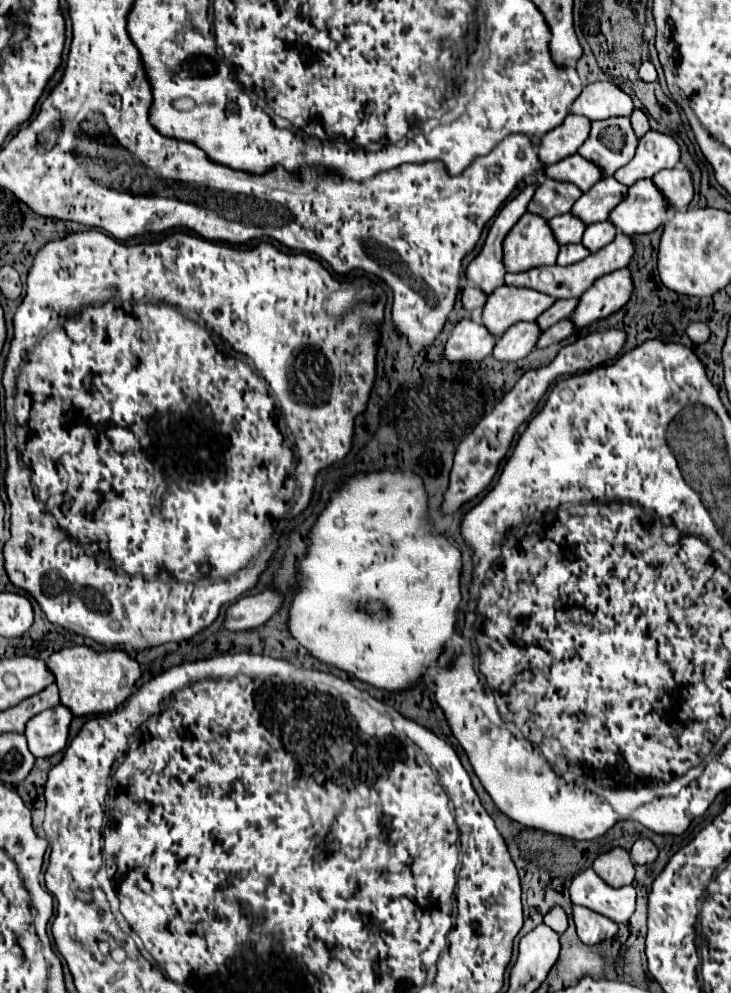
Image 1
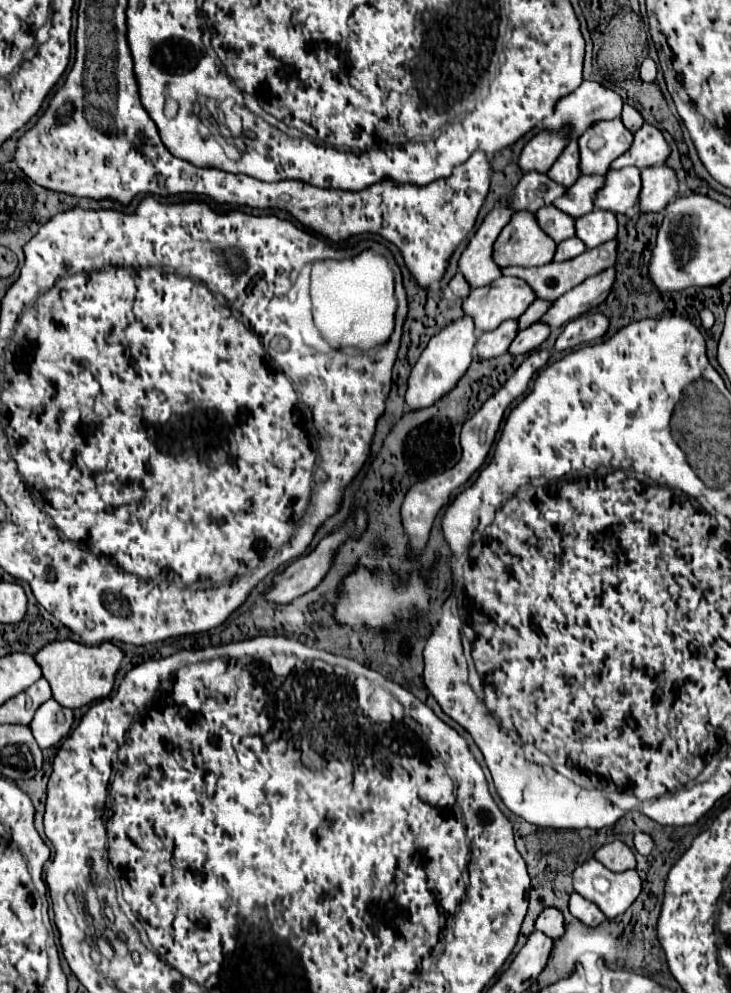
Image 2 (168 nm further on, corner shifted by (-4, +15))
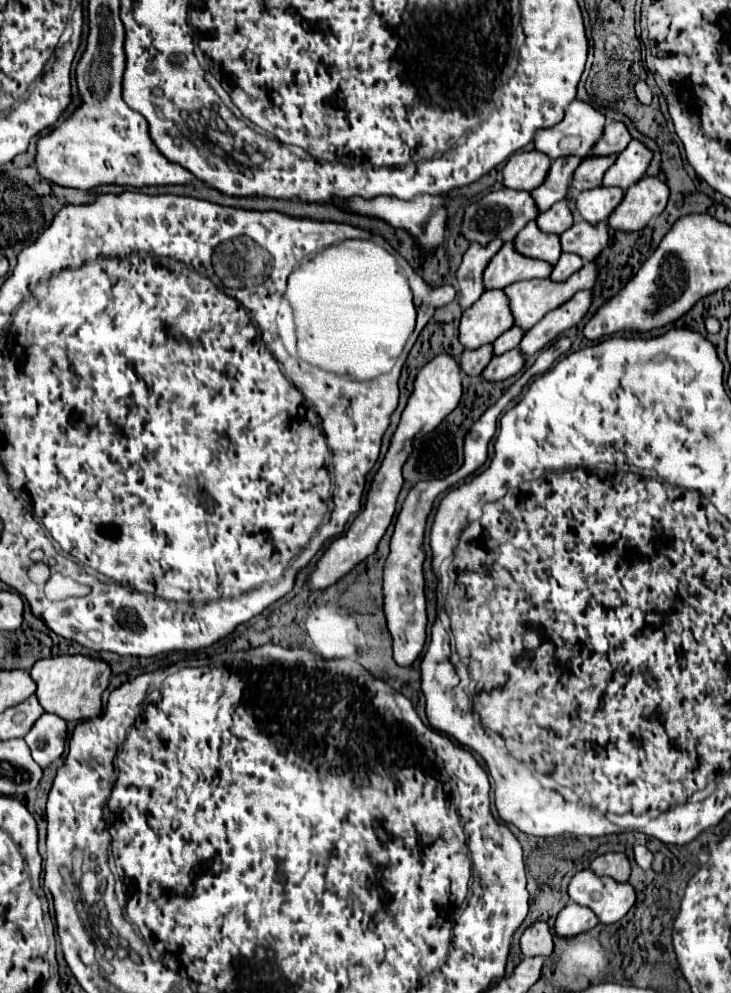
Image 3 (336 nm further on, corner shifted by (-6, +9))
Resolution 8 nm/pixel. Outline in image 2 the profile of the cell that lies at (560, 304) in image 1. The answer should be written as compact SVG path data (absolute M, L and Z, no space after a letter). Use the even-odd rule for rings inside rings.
M534 301L526 311L524 311L524 315L520 315L520 329L526 329L528 325L532 325L532 323L536 323L536 321L540 321L542 319L542 315L548 311L548 307L552 307L552 301Z

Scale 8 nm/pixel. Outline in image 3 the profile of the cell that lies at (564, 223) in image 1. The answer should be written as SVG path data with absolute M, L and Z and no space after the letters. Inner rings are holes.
M530 221L514 239L516 251L520 251L524 257L540 259L550 265L556 265L560 259L560 237L558 235L546 235L538 229L534 221Z

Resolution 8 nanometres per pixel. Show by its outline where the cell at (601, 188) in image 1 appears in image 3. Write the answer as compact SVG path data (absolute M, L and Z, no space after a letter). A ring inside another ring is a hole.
M566 199L554 203L552 209L538 215L536 225L540 225L540 231L546 231L548 235L560 235L572 225L572 211Z

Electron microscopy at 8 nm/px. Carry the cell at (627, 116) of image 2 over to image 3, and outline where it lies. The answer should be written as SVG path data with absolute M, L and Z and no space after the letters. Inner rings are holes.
M610 121L610 123L604 125L604 135L600 137L600 141L582 159L586 159L586 157L606 157L606 155L620 153L620 151L626 149L626 145L630 143L630 139L632 137L630 137L628 129L624 127L624 123Z

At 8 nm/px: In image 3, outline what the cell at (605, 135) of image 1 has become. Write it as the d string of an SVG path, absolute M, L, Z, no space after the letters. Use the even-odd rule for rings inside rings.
M618 155L612 157L592 157L592 159L584 159L576 171L574 171L574 179L572 179L572 187L578 191L586 191L586 189L594 189L600 187L604 173L608 171L608 167L614 163Z

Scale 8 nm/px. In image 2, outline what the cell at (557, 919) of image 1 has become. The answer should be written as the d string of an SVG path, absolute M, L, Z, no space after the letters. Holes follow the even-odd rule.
M546 907L540 917L536 919L536 929L546 933L548 937L562 937L564 935L564 915L556 907Z

